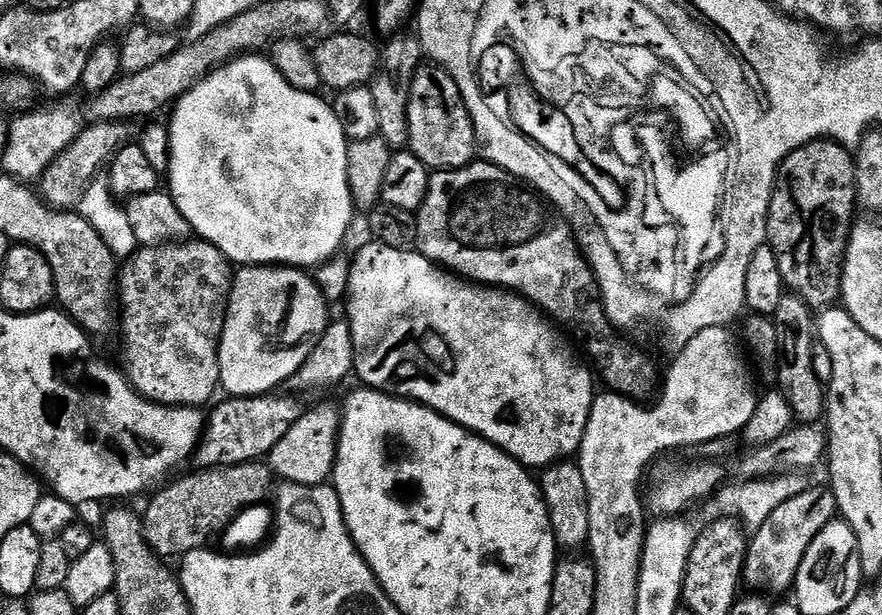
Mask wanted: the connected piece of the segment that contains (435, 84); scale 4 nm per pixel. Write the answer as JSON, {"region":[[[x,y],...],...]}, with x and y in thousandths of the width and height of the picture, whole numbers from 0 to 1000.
{"region":[[[493,101],[482,102],[475,109],[468,127],[469,159],[463,172],[463,208],[460,228],[464,228],[465,246],[480,263],[486,276],[494,273],[526,273],[540,254],[542,241],[542,208],[535,203],[536,184],[531,179],[531,166],[525,150],[522,148],[517,128],[512,125],[507,111],[499,109]]]}

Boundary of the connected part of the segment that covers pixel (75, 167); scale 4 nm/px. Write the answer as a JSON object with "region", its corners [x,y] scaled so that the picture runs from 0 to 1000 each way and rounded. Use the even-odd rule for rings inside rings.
{"region":[[[104,198],[92,220],[51,276],[43,293],[43,306],[54,332],[77,341],[92,330],[101,299],[110,288],[113,272],[121,268],[134,242],[146,226],[142,203],[136,198]]]}

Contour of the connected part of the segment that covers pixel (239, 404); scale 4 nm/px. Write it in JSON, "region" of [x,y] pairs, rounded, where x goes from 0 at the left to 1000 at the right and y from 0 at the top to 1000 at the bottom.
{"region":[[[299,639],[295,644],[260,646],[243,667],[235,688],[235,701],[249,719],[270,722],[273,746],[299,745],[320,715],[329,693],[349,665],[349,654],[338,641]]]}

